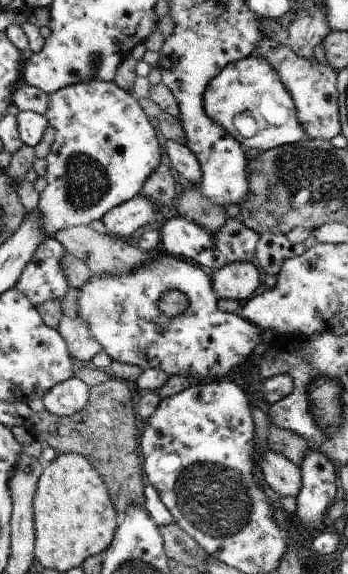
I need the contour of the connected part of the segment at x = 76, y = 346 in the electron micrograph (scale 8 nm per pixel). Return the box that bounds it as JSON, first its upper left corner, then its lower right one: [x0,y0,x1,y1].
[57,315,102,361]

